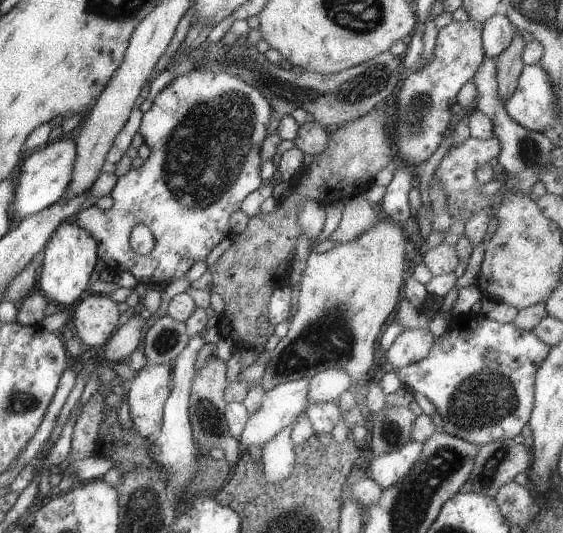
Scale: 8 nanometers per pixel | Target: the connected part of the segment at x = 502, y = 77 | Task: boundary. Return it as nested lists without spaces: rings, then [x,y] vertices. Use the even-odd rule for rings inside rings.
[[[515,30],[510,45],[495,57],[497,98],[502,106],[515,92],[521,69],[524,66],[521,62],[521,51],[525,41],[520,38],[519,33],[520,31]]]

